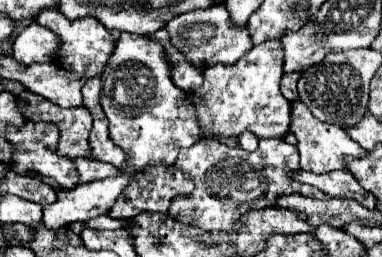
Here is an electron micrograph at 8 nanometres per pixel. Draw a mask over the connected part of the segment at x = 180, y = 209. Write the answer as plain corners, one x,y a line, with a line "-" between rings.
199,139
193,147
185,149
185,173
193,179
195,191
189,197
173,199
169,217
205,231
237,231
241,227
239,219
247,211
275,207
277,197
301,193
313,199
331,199
317,187
295,181
291,177
295,171
299,171
297,147
283,139
261,139
253,153
241,147
231,149
219,141

